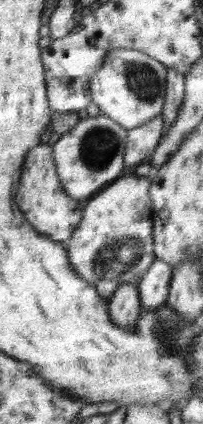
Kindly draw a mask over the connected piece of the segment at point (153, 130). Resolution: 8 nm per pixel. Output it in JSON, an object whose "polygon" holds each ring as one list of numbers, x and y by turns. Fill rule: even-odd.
{"polygon":[[162,113,150,123,128,131,124,156,126,172,131,172,158,149,163,130]]}

